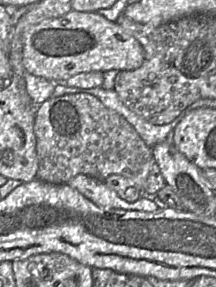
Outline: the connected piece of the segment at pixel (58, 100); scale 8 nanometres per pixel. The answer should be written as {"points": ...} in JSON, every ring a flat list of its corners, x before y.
{"points":[[88,93,65,94,51,97,35,109,34,132,37,139,37,179,53,184,68,183,78,174,105,180,109,175,122,175,143,189,151,168,155,164,153,147,149,147,133,126,120,114,105,107]]}

